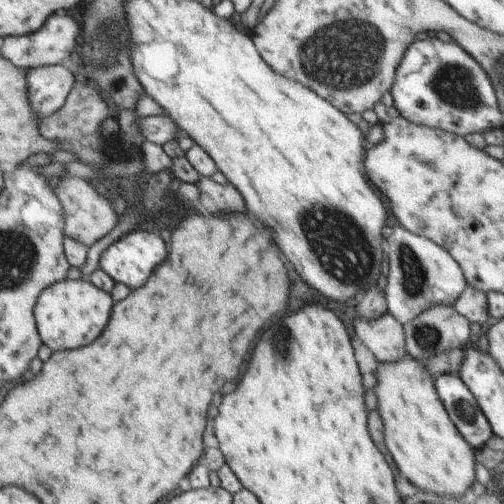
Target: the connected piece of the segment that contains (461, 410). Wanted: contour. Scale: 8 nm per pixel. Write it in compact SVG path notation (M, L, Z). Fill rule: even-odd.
M438 375L434 379L438 396L457 431L474 449L481 449L493 436L489 420L459 375Z

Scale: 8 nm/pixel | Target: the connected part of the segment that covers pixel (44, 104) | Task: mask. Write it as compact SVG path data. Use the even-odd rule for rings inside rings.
M67 64L30 67L26 70L29 103L37 112L38 126L44 117L56 112L70 94L75 75Z

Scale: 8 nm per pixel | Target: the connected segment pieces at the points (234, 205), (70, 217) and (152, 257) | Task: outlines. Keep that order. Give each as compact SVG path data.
M202 177L195 184L200 189L200 204L210 214L236 214L246 212L240 192L230 183L225 185L214 182L210 177Z
M79 177L60 178L55 187L55 193L63 208L64 226L63 233L66 237L90 248L94 242L110 234L117 225L118 220L114 210L113 202L102 197L89 180Z
M137 229L124 233L117 241L104 250L99 259L100 268L111 276L116 283L128 284L130 288L140 288L152 274L152 270L164 262L168 250L160 236L156 236L156 229Z

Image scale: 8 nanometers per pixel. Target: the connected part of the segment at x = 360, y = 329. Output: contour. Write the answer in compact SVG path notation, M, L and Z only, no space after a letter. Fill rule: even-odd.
M390 313L372 320L356 316L353 325L354 334L363 342L362 346L372 351L379 363L394 362L407 354L403 324Z

